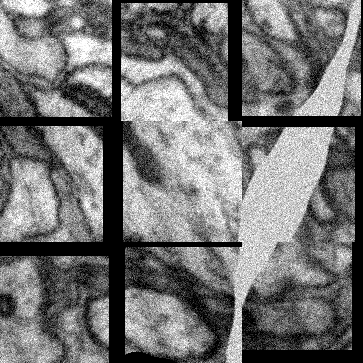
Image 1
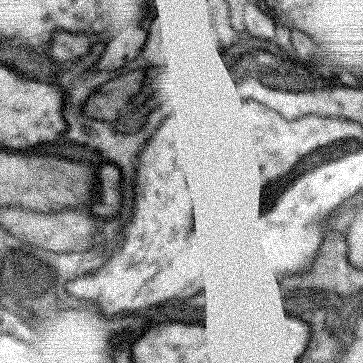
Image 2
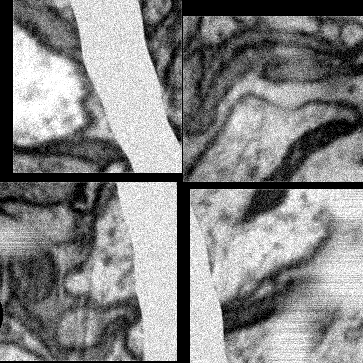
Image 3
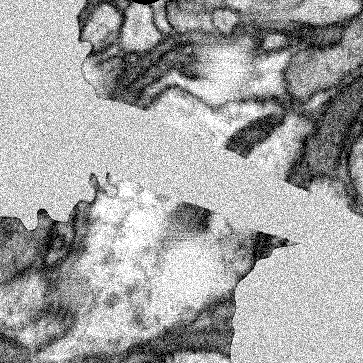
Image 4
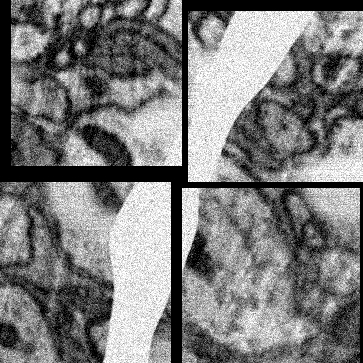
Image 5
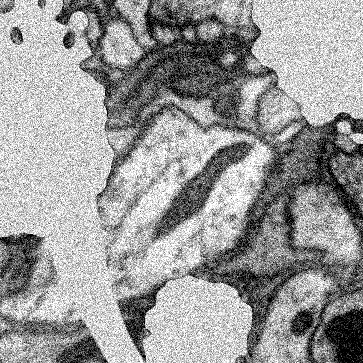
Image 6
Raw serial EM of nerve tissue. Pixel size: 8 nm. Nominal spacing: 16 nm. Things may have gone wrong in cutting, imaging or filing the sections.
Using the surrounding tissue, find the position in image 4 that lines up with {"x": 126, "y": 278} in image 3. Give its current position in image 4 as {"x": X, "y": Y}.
{"x": 144, "y": 314}

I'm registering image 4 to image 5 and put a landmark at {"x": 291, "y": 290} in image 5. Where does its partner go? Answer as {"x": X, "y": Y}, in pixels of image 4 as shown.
{"x": 70, "y": 306}

